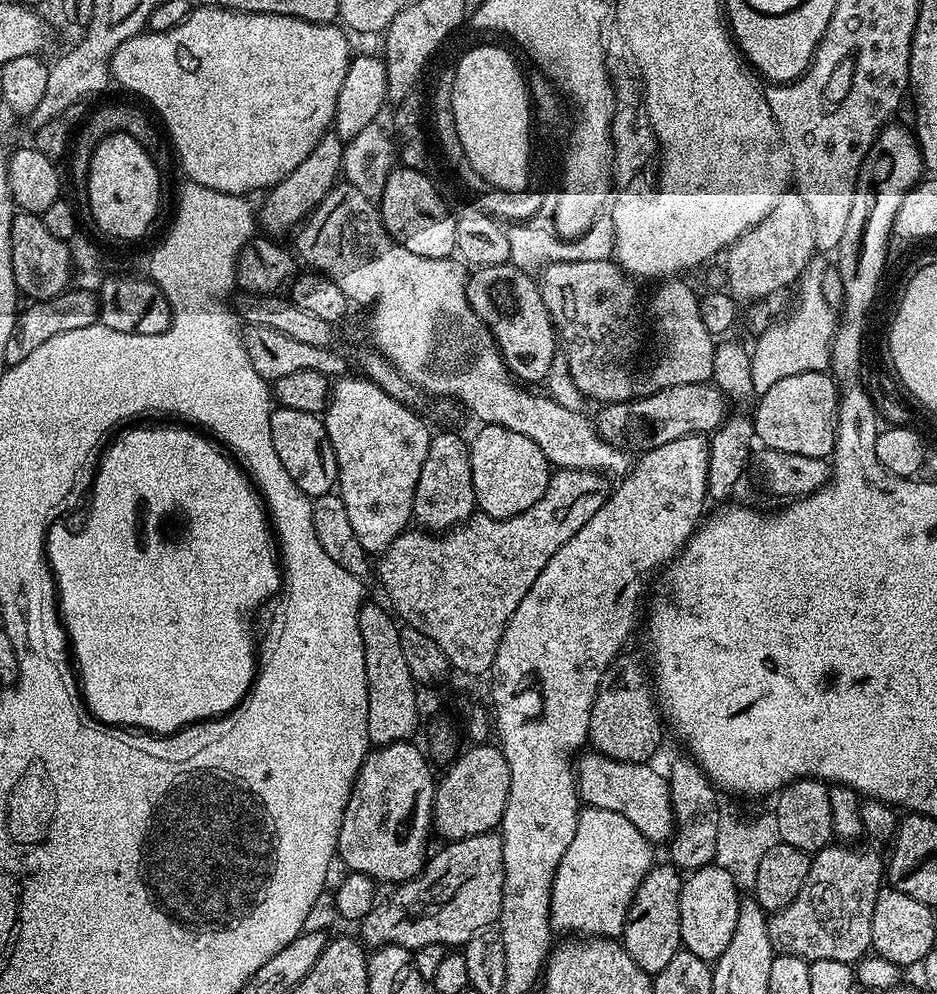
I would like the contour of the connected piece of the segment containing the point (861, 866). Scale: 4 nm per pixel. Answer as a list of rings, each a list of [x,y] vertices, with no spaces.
[[[836,842],[831,846],[822,849],[812,856],[812,865],[810,866],[810,874],[806,874],[806,882],[802,885],[802,890],[798,890],[798,898],[794,898],[794,902],[790,902],[790,906],[786,906],[782,910],[771,913],[768,916],[768,937],[772,943],[773,949],[777,953],[785,956],[797,956],[806,961],[821,960],[822,958],[834,958],[834,962],[846,962],[855,965],[857,962],[869,955],[872,946],[872,927],[874,926],[874,902],[878,898],[882,887],[882,881],[886,876],[886,864],[880,856],[872,848],[852,848],[856,846],[845,846],[843,843]]]

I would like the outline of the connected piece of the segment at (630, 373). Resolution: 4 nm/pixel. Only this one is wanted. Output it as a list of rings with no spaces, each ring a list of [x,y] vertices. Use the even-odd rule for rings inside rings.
[[[611,259],[602,261],[574,262],[564,261],[557,264],[548,264],[542,269],[539,277],[540,293],[546,310],[552,315],[552,323],[556,329],[559,347],[569,362],[569,374],[581,394],[589,401],[601,400],[601,405],[617,404],[623,400],[634,400],[647,393],[657,392],[670,386],[686,386],[687,384],[707,384],[712,379],[714,368],[714,352],[716,344],[714,336],[707,332],[699,313],[701,297],[692,293],[688,284],[683,284],[680,278],[665,278],[655,285],[656,288],[649,296],[640,297],[636,293],[637,281],[629,276],[619,264]]]

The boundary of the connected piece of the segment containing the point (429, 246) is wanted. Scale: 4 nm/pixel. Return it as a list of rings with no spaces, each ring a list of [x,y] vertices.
[[[393,167],[378,201],[380,221],[394,240],[406,246],[406,250],[422,258],[447,260],[456,250],[454,246],[456,216],[444,205],[444,200],[440,197],[439,190],[432,185],[431,178],[424,175],[428,174],[418,168]]]

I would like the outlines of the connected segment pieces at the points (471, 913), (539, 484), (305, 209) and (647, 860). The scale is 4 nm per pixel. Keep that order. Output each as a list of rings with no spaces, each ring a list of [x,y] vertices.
[[[495,831],[479,832],[465,840],[454,840],[443,845],[441,852],[433,851],[427,857],[423,872],[412,880],[406,880],[395,889],[388,901],[377,903],[365,920],[359,921],[359,939],[369,949],[375,950],[386,944],[397,944],[415,950],[431,943],[445,946],[463,946],[483,927],[491,928],[499,921],[504,889],[504,863],[502,842]]]
[[[485,424],[477,427],[476,437],[471,437],[468,453],[474,482],[474,494],[479,511],[485,516],[501,520],[522,514],[546,494],[550,465],[546,454],[526,434],[506,426]]]
[[[325,135],[324,139],[318,142],[318,146],[314,146],[314,150],[310,150],[310,154],[306,154],[306,159],[298,165],[298,170],[291,172],[285,180],[278,182],[270,189],[267,193],[268,201],[265,202],[264,209],[261,212],[259,209],[258,212],[259,223],[261,220],[265,230],[268,231],[265,233],[276,238],[280,238],[283,232],[290,231],[289,233],[291,233],[297,225],[311,216],[312,211],[323,200],[328,199],[328,192],[337,187],[338,177],[342,172],[344,146],[345,141],[341,140],[339,136]]]
[[[591,806],[585,807],[578,818],[578,828],[574,838],[558,862],[558,870],[552,883],[552,926],[557,933],[579,934],[581,937],[606,936],[616,938],[624,931],[626,914],[630,902],[646,874],[654,866],[652,860],[654,846],[634,827],[634,822],[626,822],[622,814],[602,810]]]

